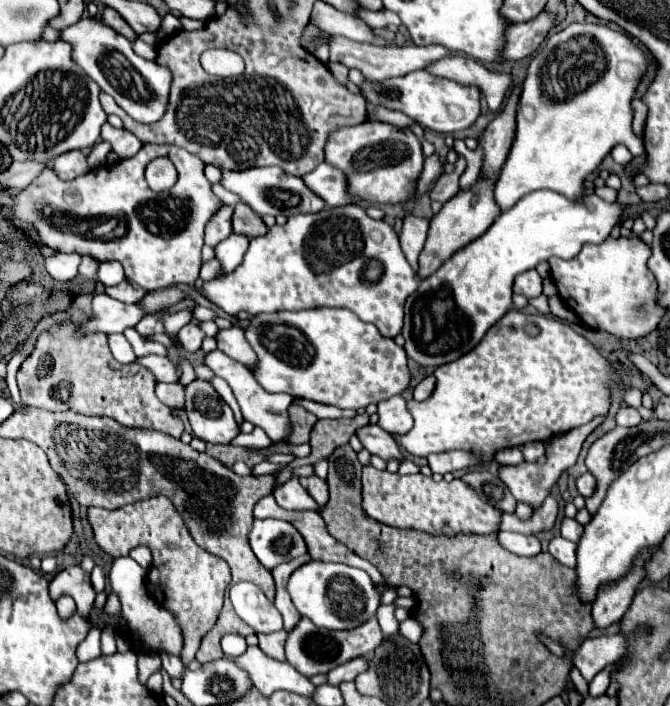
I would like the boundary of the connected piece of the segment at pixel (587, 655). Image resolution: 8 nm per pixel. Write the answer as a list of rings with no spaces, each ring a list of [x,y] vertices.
[[[598,636],[588,638],[574,656],[574,666],[580,670],[586,682],[592,682],[592,678],[604,670],[608,664],[616,662],[626,650],[625,636]]]

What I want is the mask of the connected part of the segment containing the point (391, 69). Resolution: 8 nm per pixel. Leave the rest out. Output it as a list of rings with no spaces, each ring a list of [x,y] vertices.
[[[328,36],[328,48],[330,48],[330,60],[342,62],[348,68],[360,68],[364,78],[368,78],[368,80],[386,80],[386,78],[392,78],[392,76],[404,76],[408,72],[424,70],[426,66],[430,66],[430,64],[434,64],[434,62],[438,62],[442,58],[452,56],[452,50],[446,48],[446,46],[442,48],[442,44],[404,46],[404,48],[386,46],[386,48],[380,48],[380,46],[374,46],[374,44],[354,42],[354,40],[348,40],[344,36]]]

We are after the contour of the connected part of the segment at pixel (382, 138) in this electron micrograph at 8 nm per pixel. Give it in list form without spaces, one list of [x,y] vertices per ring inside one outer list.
[[[366,122],[330,132],[324,154],[330,166],[344,172],[350,196],[378,204],[408,204],[424,166],[422,148],[414,132],[386,122]]]

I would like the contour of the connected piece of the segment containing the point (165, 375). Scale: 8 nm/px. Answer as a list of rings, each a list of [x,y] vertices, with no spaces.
[[[146,354],[146,356],[136,358],[136,362],[138,362],[140,366],[144,366],[144,368],[152,370],[158,382],[176,382],[176,380],[178,380],[178,368],[176,368],[176,364],[170,362],[170,360],[164,358],[164,356]]]

